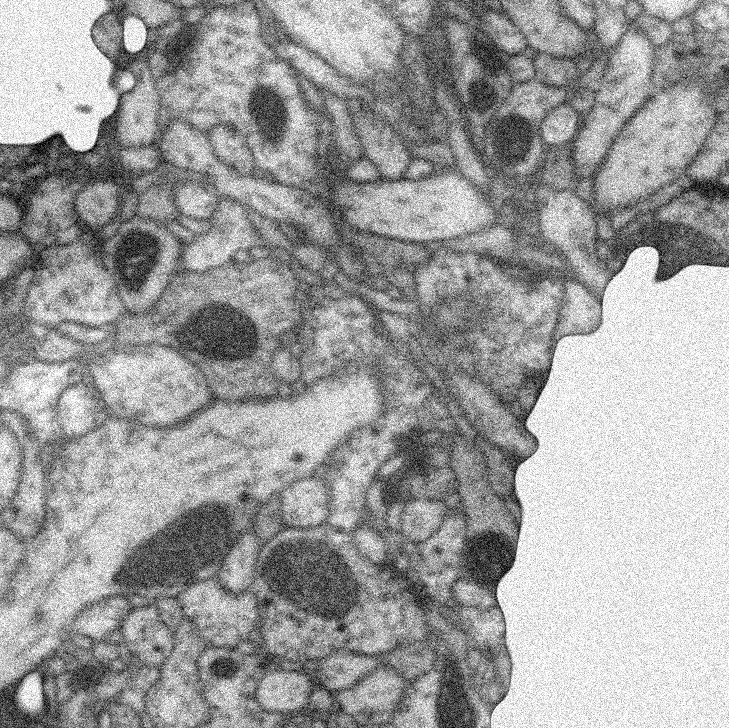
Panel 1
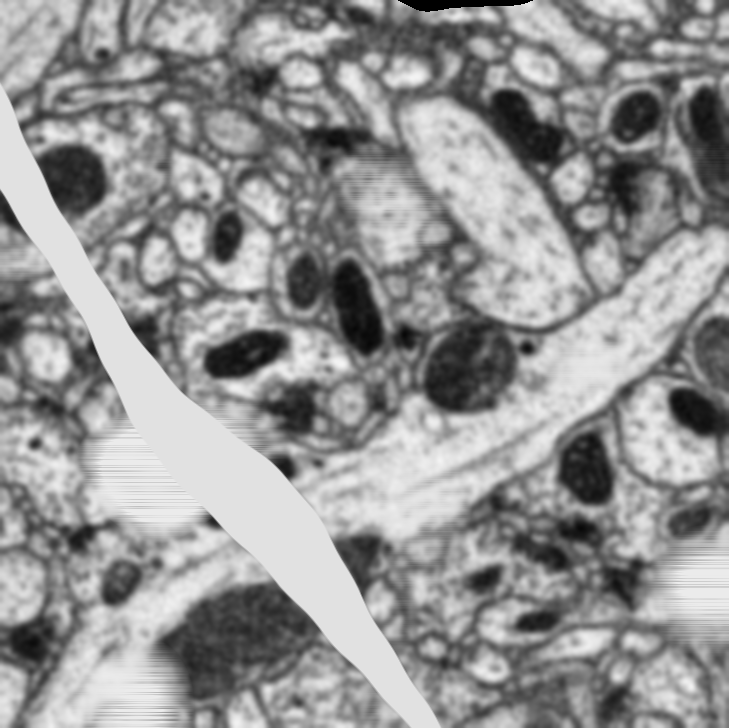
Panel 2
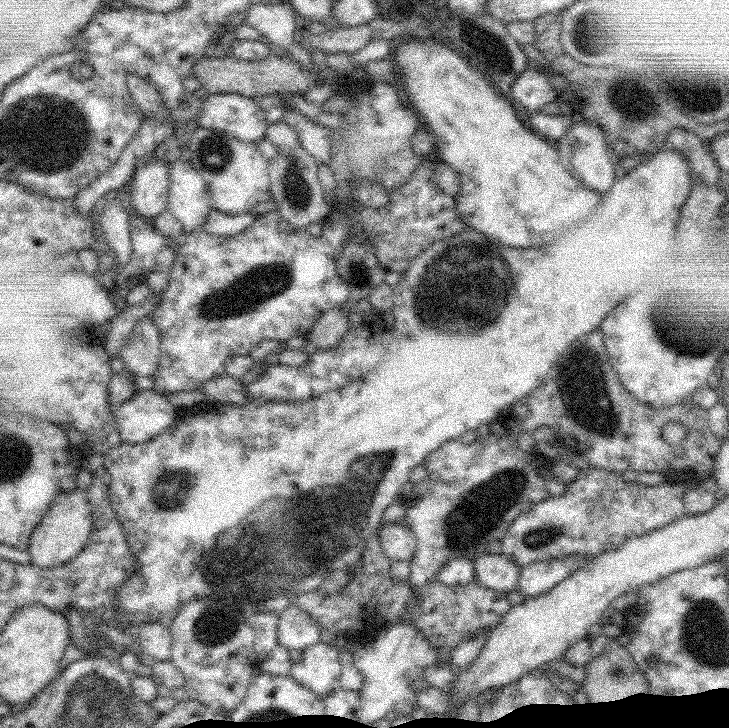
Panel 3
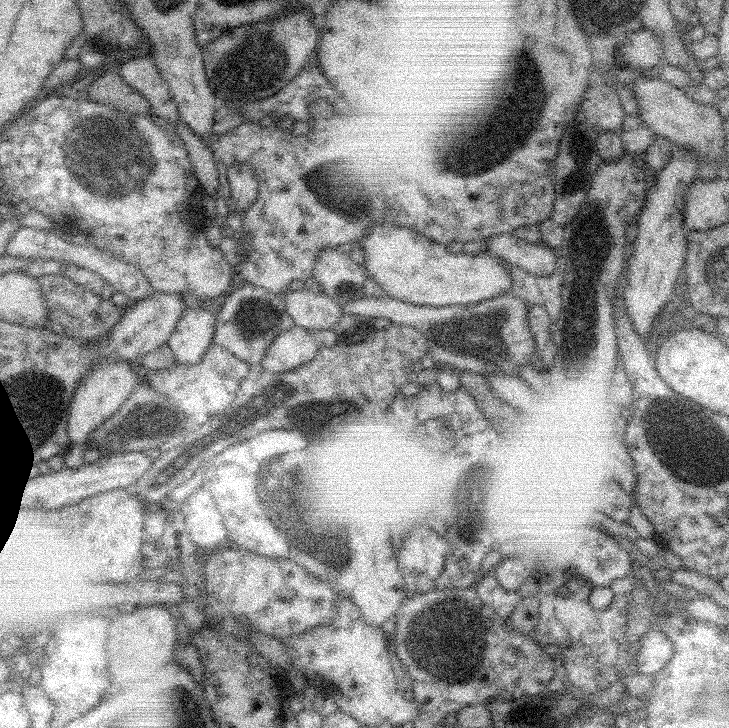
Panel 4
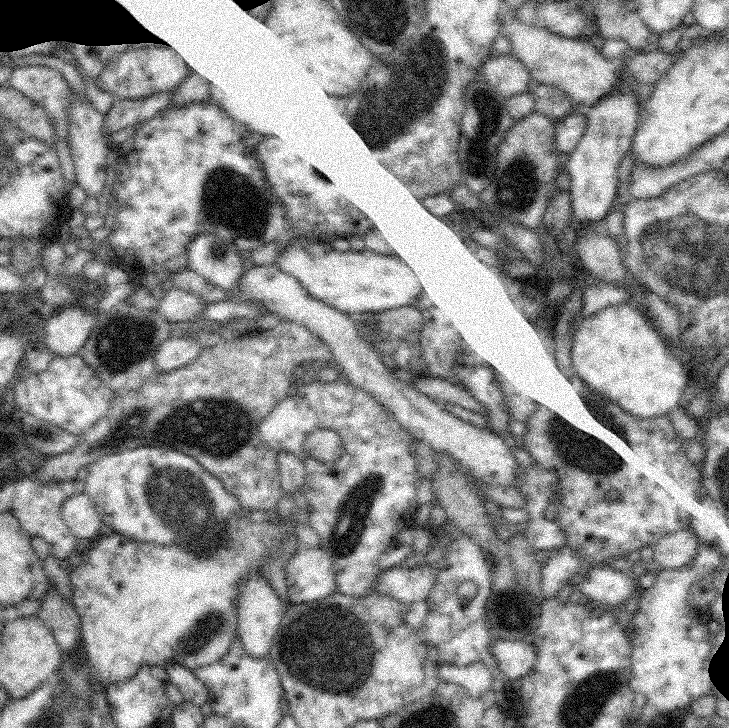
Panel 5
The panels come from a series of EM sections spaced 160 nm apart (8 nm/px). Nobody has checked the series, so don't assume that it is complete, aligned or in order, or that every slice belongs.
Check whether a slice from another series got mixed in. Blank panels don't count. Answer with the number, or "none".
none

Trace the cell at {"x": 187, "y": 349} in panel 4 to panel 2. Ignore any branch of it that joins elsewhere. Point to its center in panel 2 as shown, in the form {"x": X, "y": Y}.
{"x": 158, "y": 262}

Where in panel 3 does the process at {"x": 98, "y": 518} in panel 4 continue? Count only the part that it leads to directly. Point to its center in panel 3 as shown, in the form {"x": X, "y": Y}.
{"x": 63, "y": 533}

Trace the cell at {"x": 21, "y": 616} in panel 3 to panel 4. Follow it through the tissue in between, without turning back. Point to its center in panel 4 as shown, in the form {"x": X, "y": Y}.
{"x": 139, "y": 644}

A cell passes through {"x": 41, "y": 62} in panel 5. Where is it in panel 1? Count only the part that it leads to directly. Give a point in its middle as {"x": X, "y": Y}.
{"x": 139, "y": 10}

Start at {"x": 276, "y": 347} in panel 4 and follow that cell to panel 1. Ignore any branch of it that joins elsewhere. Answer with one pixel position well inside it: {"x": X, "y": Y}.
{"x": 231, "y": 230}

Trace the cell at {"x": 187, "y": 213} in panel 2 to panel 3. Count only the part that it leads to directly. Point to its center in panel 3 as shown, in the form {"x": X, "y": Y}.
{"x": 189, "y": 198}

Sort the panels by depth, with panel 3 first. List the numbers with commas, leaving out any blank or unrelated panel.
3, 2, 1, 5, 4

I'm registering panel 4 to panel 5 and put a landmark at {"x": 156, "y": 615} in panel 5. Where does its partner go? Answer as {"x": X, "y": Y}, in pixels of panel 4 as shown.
{"x": 269, "y": 617}

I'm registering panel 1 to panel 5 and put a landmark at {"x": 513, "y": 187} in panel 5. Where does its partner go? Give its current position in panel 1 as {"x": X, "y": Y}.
{"x": 506, "y": 164}

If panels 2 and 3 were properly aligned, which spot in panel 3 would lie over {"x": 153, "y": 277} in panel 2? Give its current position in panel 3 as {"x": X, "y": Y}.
{"x": 144, "y": 217}

